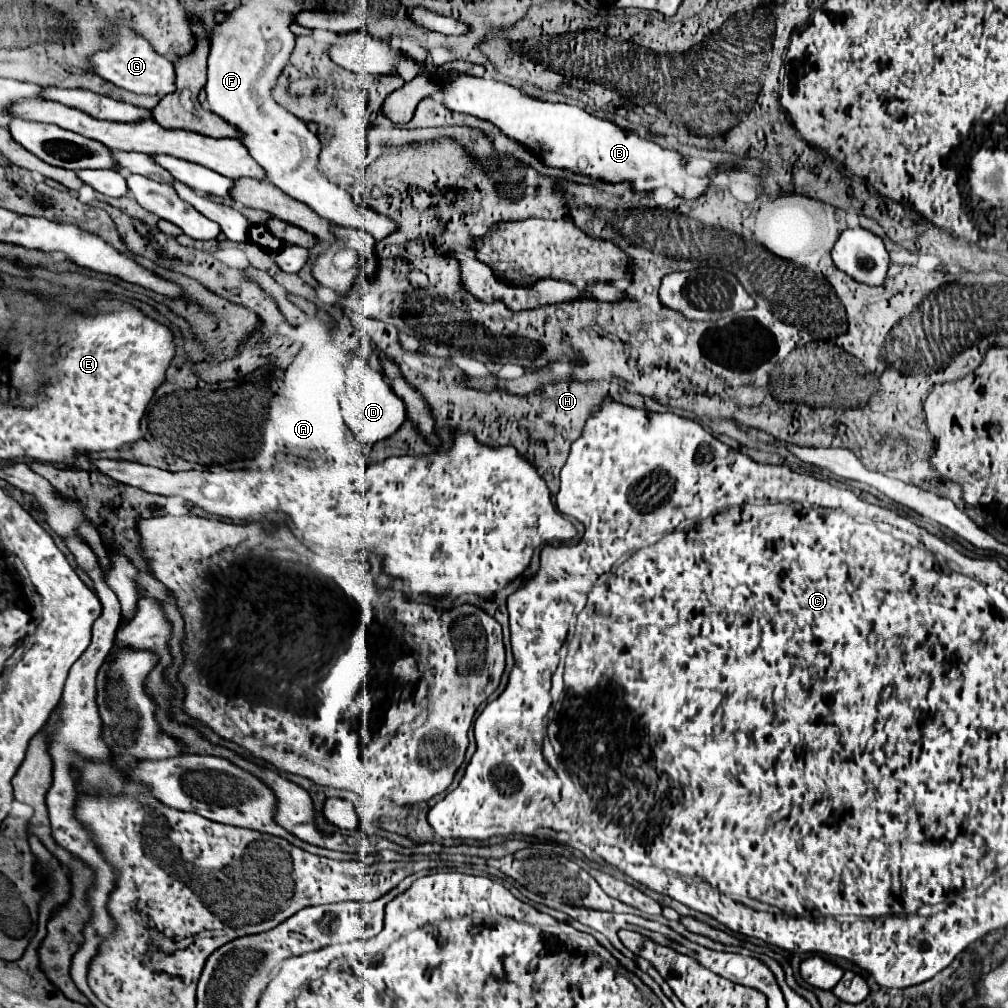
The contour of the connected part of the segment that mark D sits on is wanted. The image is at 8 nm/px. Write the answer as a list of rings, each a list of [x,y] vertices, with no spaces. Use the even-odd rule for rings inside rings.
[[[364,365],[362,373],[356,375],[356,379],[350,377],[350,383],[346,385],[346,391],[340,395],[340,407],[344,423],[354,431],[356,439],[362,445],[372,445],[380,439],[390,437],[404,421],[406,417],[406,405],[392,387],[384,381],[384,377],[378,371],[372,371],[368,365]]]

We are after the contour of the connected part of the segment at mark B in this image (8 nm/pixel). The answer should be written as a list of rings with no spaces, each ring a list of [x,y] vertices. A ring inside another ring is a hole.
[[[436,73],[436,77],[440,77],[442,83],[448,83],[444,87],[444,103],[448,109],[492,121],[508,137],[528,145],[538,157],[546,161],[546,165],[594,175],[604,181],[630,181],[636,191],[670,187],[676,195],[684,199],[694,199],[704,193],[710,181],[708,177],[690,177],[684,169],[680,153],[662,149],[652,141],[640,139],[636,133],[628,133],[616,127],[612,121],[594,117],[580,107],[532,99],[520,89],[492,79],[476,79],[468,75],[446,77],[444,73]]]

